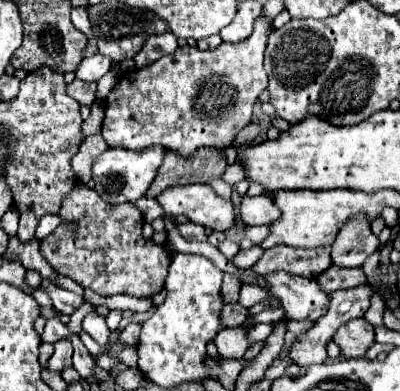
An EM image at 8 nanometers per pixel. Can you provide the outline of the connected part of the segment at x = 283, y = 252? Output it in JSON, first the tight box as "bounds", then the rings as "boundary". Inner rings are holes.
{"bounds":[252,244,332,278],"boundary":[[[280,244],[280,246],[268,248],[262,254],[262,258],[252,266],[252,270],[258,276],[266,276],[270,272],[284,270],[290,274],[306,276],[306,278],[316,278],[328,266],[332,266],[332,260],[330,260],[330,248],[326,248],[326,246],[308,250],[308,248],[296,248],[296,246],[292,248],[292,246]]]}

